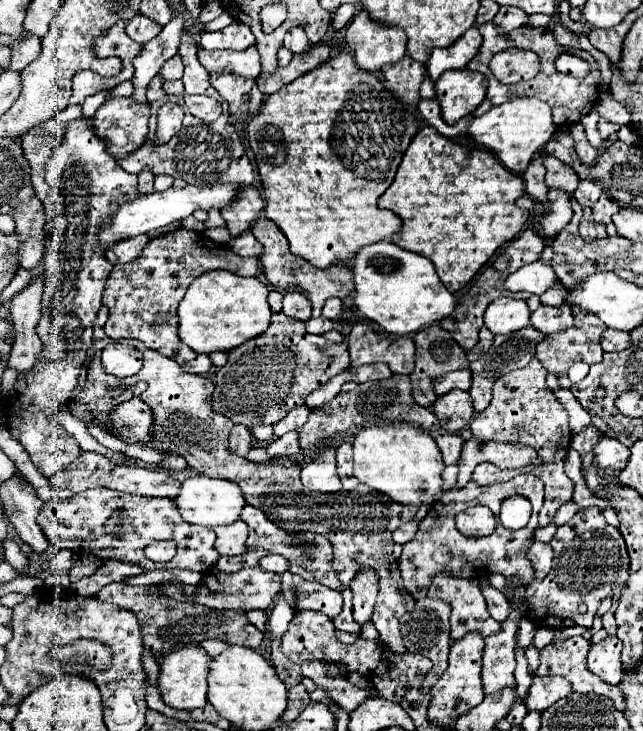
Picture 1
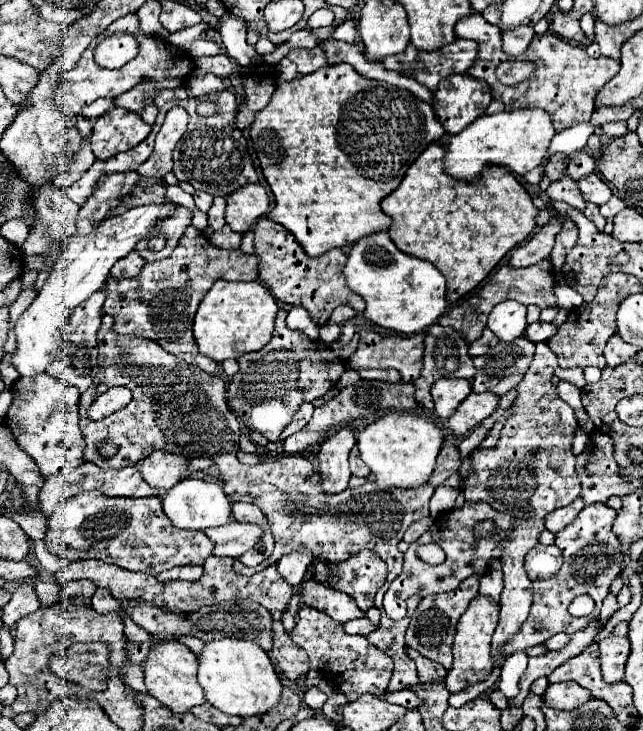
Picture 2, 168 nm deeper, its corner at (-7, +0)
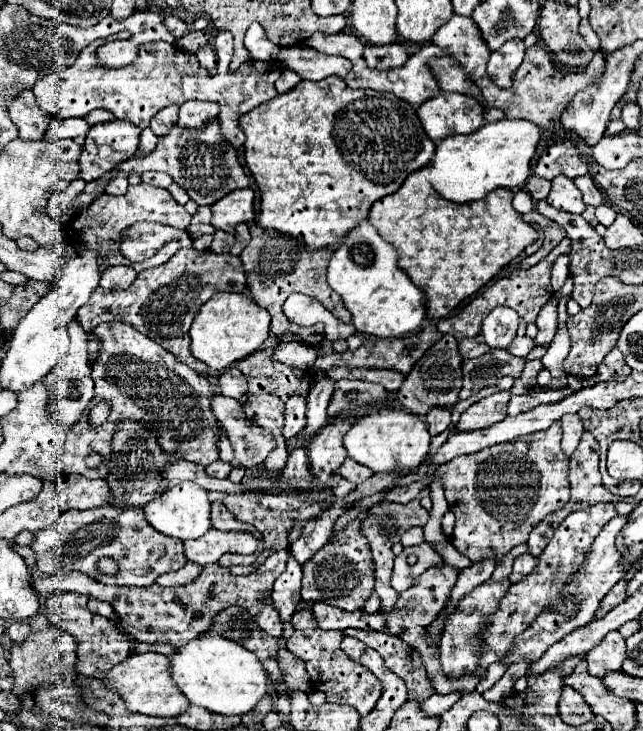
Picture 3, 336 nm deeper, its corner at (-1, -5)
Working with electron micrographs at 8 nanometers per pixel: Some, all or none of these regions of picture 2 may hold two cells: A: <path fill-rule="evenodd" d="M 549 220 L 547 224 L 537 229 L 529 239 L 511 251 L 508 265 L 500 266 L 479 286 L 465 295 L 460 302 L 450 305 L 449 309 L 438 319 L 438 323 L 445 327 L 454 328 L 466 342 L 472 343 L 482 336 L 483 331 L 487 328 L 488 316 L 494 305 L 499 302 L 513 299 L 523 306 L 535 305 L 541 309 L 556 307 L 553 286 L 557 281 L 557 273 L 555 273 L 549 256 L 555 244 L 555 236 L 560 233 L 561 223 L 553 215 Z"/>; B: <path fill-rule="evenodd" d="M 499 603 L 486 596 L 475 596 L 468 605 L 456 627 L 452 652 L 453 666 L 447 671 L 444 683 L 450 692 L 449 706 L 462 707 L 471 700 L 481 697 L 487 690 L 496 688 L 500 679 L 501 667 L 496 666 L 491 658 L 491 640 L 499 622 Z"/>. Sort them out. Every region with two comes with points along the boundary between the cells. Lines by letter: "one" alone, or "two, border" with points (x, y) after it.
A: two, border (548, 259), (541, 259), (537, 263), (524, 267), (508, 265)
B: two, border (495, 665), (491, 669), (489, 676), (485, 679), (455, 693), (450, 693)

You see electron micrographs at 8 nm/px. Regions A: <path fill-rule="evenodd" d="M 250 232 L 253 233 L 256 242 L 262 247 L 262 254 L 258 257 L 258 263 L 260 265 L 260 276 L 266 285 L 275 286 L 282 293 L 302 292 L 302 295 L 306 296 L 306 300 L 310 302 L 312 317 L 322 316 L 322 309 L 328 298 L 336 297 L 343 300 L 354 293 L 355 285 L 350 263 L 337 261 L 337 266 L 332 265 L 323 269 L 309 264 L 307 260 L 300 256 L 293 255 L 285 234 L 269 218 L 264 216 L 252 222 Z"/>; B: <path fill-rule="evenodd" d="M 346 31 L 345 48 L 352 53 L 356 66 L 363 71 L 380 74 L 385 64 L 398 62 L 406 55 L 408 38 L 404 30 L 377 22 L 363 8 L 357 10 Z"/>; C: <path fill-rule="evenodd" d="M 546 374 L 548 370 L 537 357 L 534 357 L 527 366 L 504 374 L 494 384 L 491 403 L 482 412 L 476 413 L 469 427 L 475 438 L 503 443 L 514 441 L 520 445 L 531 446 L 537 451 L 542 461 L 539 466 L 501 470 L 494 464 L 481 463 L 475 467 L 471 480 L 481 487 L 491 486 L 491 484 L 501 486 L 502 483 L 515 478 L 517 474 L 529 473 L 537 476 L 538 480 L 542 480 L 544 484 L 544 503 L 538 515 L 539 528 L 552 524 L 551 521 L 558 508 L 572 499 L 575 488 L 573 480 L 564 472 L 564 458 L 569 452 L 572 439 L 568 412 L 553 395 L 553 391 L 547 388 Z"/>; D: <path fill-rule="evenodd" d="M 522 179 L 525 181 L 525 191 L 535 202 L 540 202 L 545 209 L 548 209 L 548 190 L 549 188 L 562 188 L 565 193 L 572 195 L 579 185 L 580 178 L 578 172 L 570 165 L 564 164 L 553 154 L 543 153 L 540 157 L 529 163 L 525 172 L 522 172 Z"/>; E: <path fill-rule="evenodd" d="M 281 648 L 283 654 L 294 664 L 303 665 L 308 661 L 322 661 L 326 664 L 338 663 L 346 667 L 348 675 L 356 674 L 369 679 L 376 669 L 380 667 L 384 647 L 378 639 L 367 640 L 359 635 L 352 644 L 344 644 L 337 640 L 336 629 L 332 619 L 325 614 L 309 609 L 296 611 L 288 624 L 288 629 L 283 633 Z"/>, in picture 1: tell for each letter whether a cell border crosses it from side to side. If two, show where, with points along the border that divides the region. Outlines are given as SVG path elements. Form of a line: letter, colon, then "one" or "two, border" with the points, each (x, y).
A: one
B: one
C: one
D: two, border (546, 154), (542, 160), (545, 170), (543, 179), (544, 183), (549, 187)
E: one

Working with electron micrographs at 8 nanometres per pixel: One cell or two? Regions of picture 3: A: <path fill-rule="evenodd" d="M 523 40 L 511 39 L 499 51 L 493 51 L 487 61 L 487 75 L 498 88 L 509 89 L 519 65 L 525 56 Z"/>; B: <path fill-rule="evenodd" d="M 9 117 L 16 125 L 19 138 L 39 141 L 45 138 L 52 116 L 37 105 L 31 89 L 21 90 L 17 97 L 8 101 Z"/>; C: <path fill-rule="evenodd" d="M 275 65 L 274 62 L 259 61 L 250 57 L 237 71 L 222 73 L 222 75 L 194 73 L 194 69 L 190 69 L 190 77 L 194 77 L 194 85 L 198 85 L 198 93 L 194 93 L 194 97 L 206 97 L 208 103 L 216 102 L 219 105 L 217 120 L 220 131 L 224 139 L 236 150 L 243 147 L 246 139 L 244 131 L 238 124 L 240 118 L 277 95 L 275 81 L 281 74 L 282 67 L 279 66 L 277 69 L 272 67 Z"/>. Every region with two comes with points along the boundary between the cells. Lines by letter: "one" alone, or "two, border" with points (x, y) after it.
A: one
B: one
C: one

